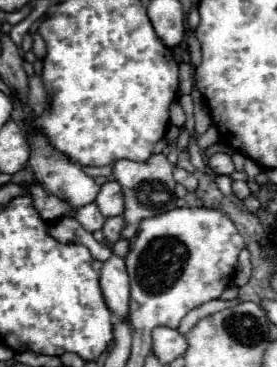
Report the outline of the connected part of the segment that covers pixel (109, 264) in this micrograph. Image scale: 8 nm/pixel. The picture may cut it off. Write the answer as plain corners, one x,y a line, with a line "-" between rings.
111,254
107,262
103,262
101,268
101,290
105,296
105,302
117,318
127,320
129,312
129,276
125,270
125,260
117,254

